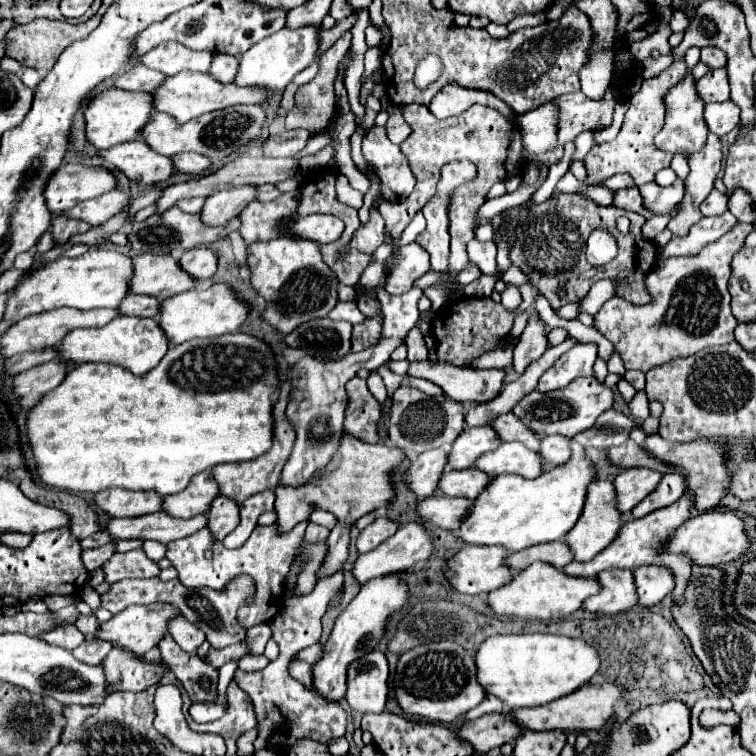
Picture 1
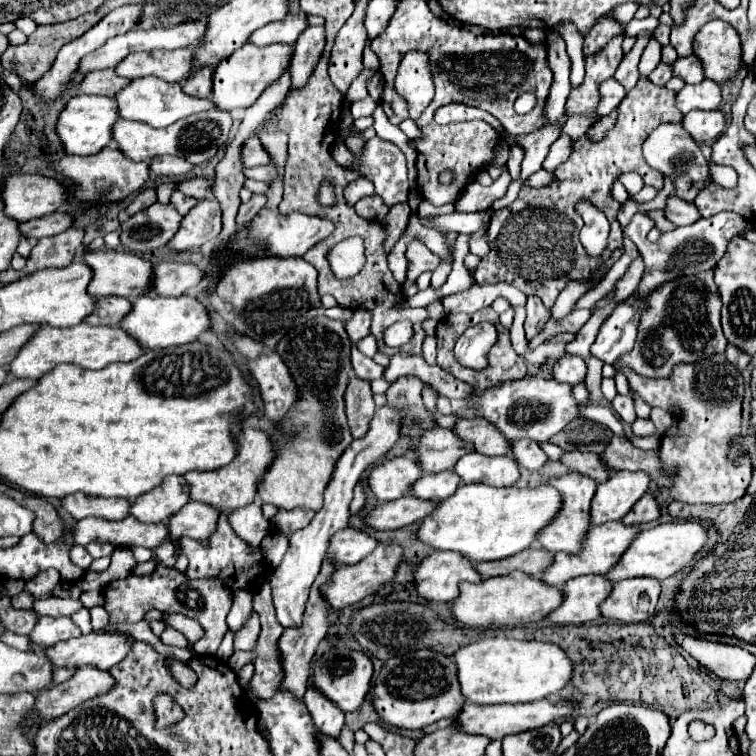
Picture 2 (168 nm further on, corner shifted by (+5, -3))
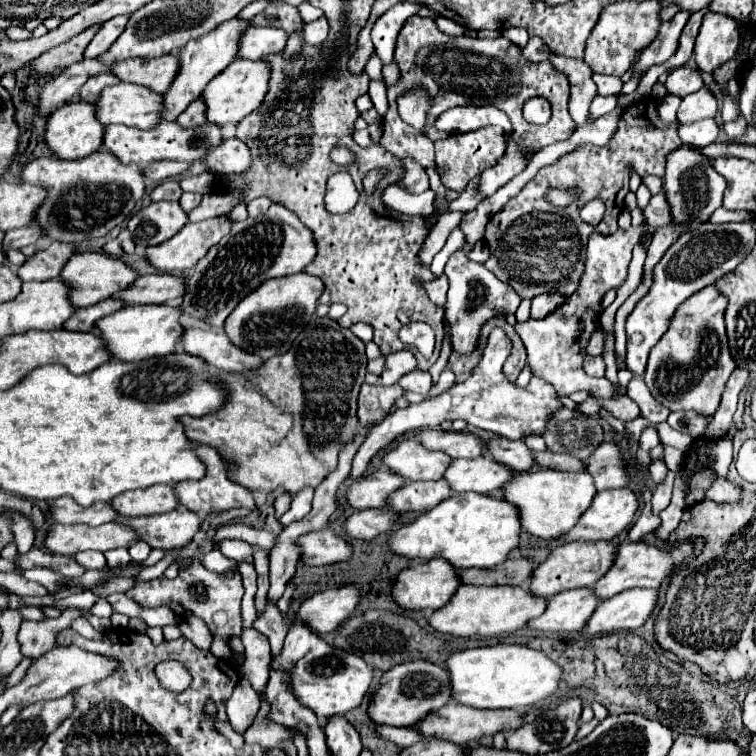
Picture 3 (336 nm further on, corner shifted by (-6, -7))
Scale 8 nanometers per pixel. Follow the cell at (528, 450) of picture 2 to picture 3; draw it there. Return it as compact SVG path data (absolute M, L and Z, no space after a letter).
M495 438L495 440L487 442L487 454L493 460L513 468L515 472L529 472L535 464L535 456L523 440Z

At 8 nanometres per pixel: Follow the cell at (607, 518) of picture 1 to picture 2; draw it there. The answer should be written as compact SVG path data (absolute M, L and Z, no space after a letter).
M570 472L570 474L564 474L564 476L554 476L546 484L556 488L558 492L562 492L564 504L558 510L556 518L540 530L536 540L548 552L576 552L576 550L580 550L580 546L584 542L584 534L590 526L588 524L588 510L590 510L590 500L592 500L594 490L596 490L596 482L588 476L580 476L578 472Z

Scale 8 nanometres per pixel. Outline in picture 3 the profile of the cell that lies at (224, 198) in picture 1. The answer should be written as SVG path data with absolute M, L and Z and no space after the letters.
M225 216L189 222L179 234L159 246L147 248L147 260L161 272L185 272L199 262L207 250L231 230L231 220Z

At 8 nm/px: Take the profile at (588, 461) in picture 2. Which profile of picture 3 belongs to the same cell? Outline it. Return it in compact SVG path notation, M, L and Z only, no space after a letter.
M549 450L545 452L535 452L535 462L551 468L551 470L565 470L565 472L583 472L585 470L585 462L569 456L569 454L553 454Z

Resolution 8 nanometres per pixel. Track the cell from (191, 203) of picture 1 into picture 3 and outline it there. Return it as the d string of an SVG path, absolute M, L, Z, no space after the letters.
M185 192L183 196L181 196L181 200L179 200L179 204L181 204L181 208L189 214L193 208L197 208L199 206L199 202L201 202L201 194L191 194L191 192Z

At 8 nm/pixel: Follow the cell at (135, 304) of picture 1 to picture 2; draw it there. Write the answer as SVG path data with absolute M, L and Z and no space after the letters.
M104 296L96 300L96 308L90 316L84 318L86 324L90 326L118 326L120 318L128 314L130 310L130 300L120 298L120 296Z

